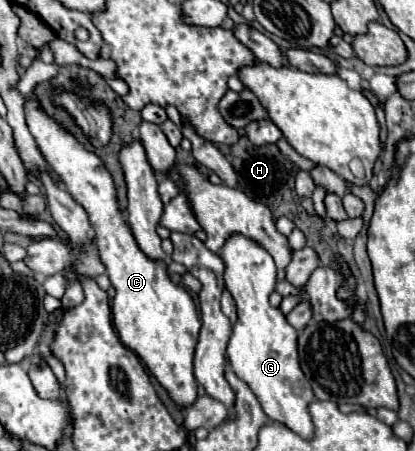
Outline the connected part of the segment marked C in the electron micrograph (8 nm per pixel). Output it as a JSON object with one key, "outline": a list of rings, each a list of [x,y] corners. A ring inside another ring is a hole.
{"outline":[[[35,96],[25,100],[25,118],[29,132],[33,134],[49,168],[57,174],[73,200],[83,206],[89,216],[89,222],[95,230],[93,240],[99,258],[105,264],[107,276],[115,288],[113,322],[121,342],[143,360],[143,364],[169,392],[177,406],[191,406],[197,400],[193,354],[201,328],[197,306],[191,294],[171,280],[167,264],[163,260],[151,260],[141,252],[129,224],[119,210],[111,172],[105,168],[99,156],[89,152],[73,134],[69,134],[55,118],[51,118],[41,108],[41,102]]]}

